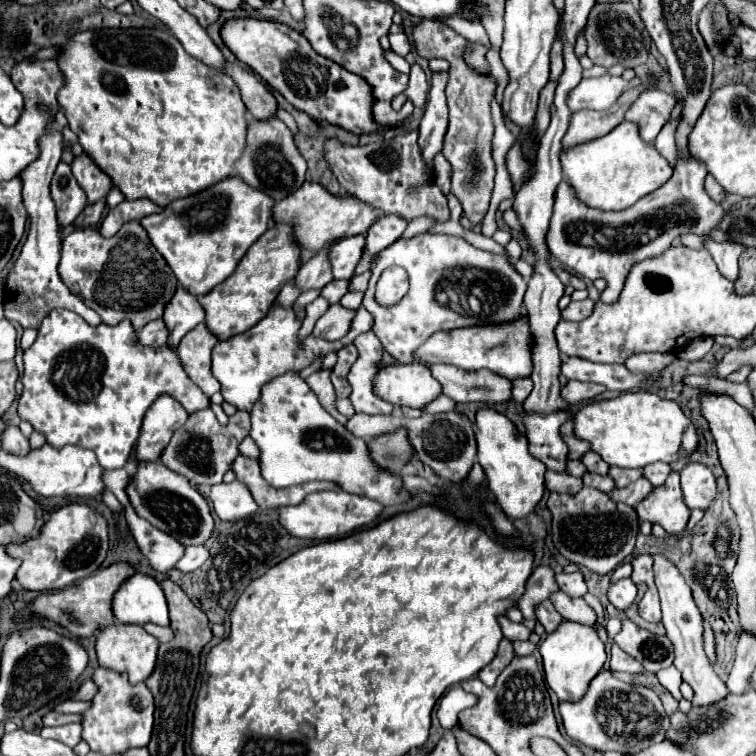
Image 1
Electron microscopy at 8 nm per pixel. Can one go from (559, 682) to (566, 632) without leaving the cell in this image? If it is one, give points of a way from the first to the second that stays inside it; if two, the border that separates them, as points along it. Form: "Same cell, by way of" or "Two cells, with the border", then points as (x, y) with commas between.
Same cell, by way of (570, 657)

